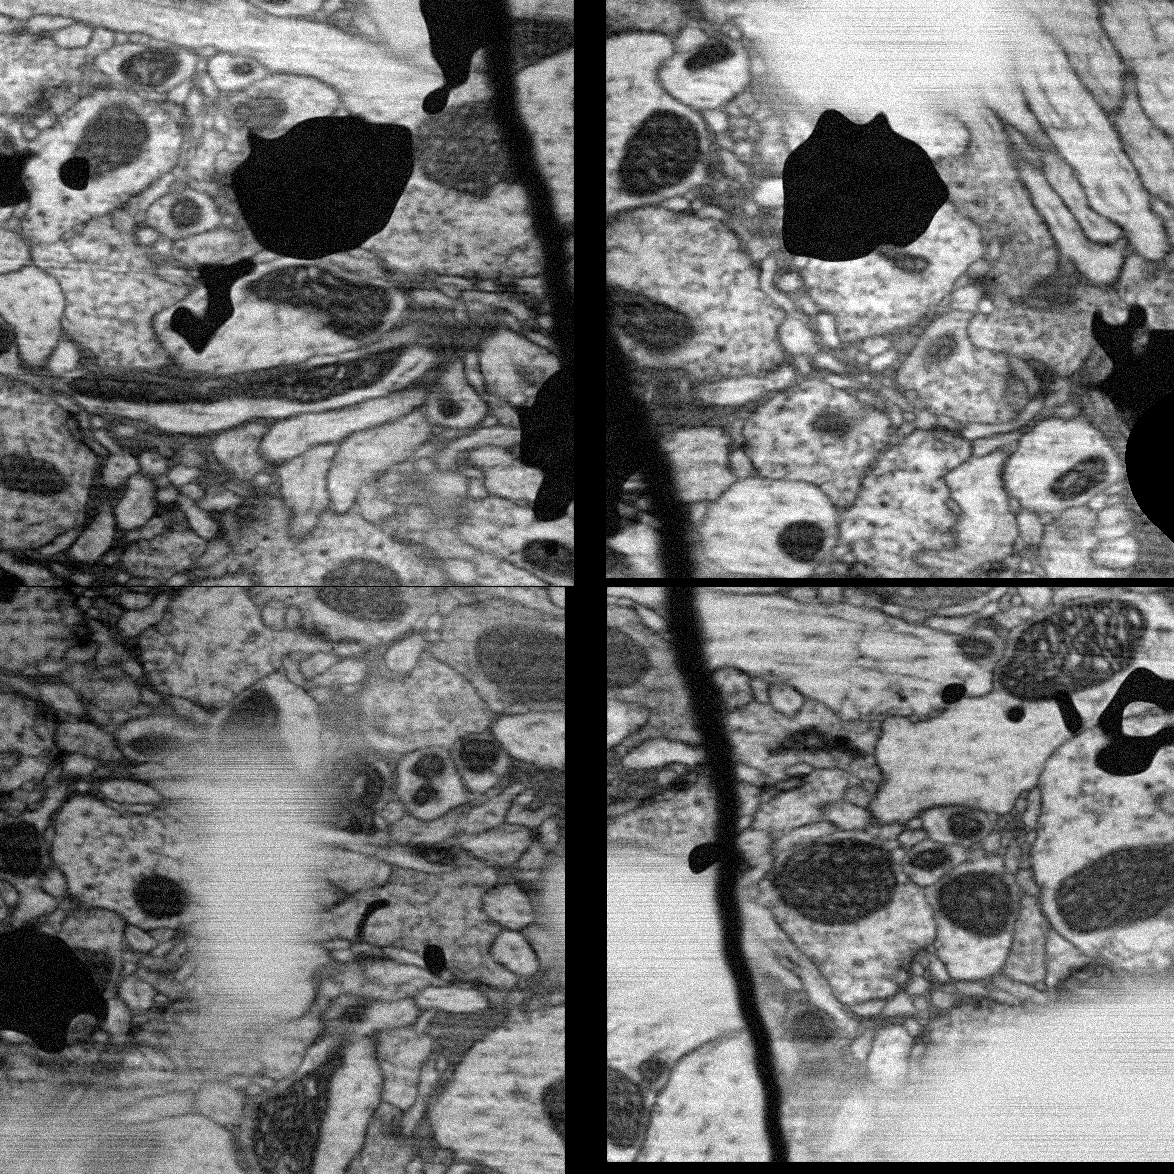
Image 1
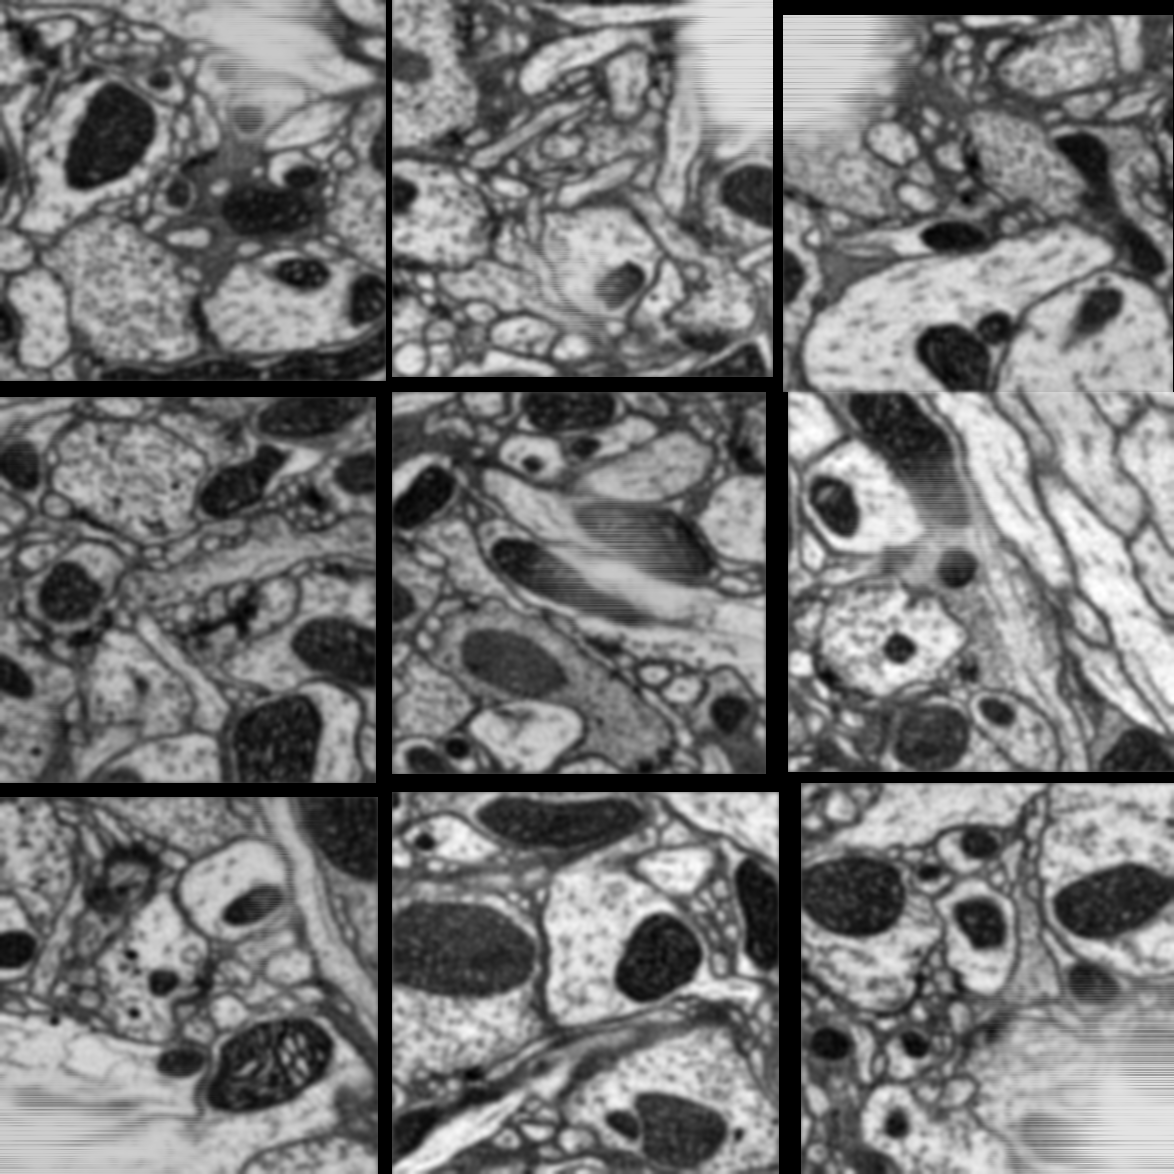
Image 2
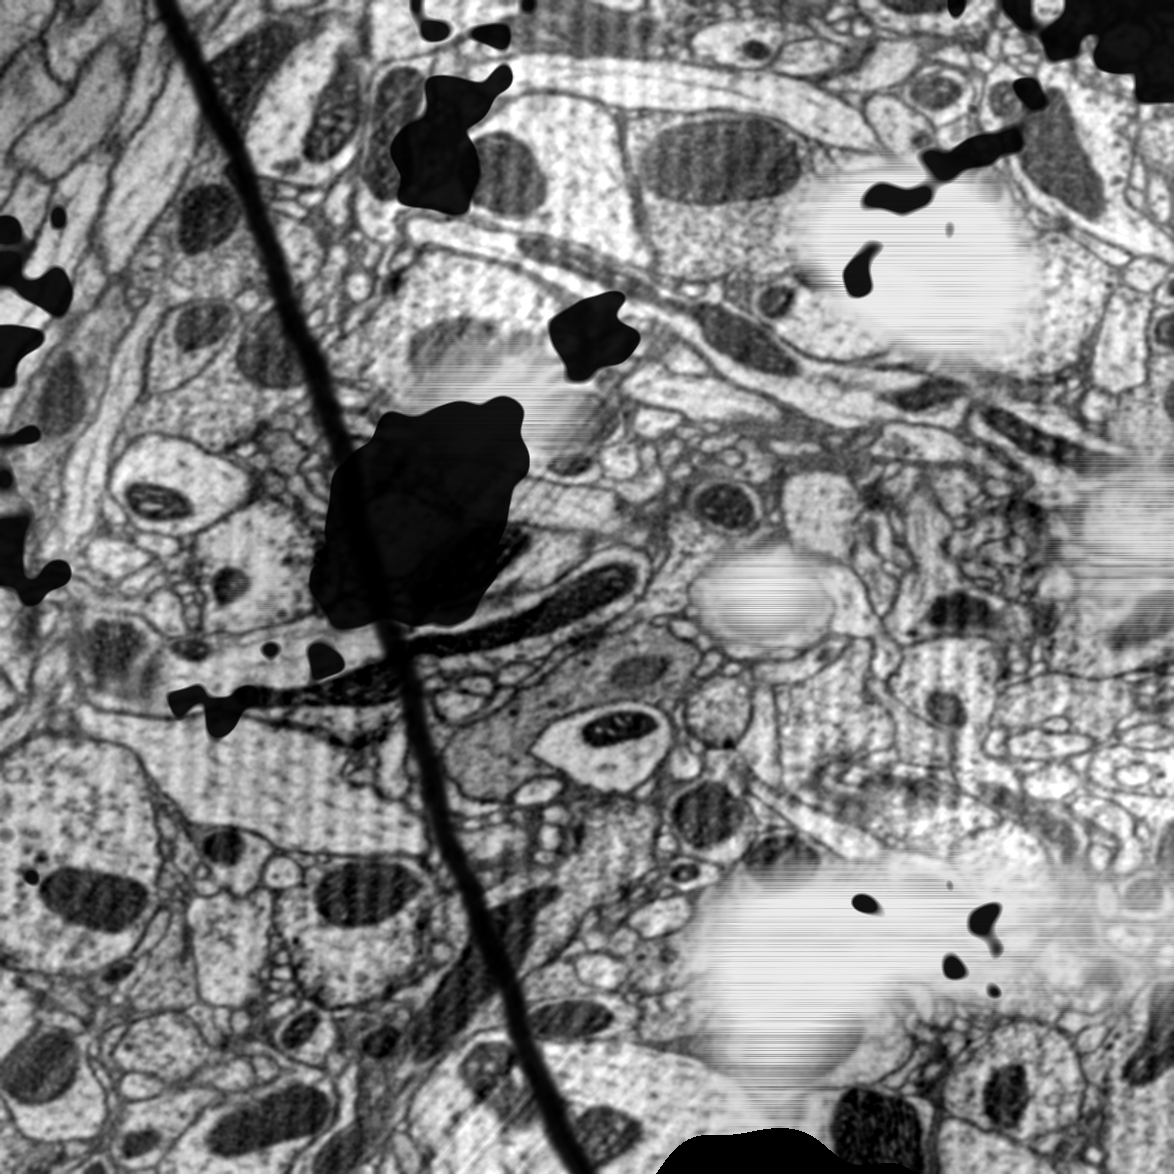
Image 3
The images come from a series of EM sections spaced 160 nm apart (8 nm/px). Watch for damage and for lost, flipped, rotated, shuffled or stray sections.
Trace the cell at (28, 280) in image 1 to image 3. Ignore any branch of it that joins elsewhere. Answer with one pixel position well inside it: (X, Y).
(1117, 364)

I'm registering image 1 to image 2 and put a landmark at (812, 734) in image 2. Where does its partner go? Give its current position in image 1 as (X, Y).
(803, 350)

